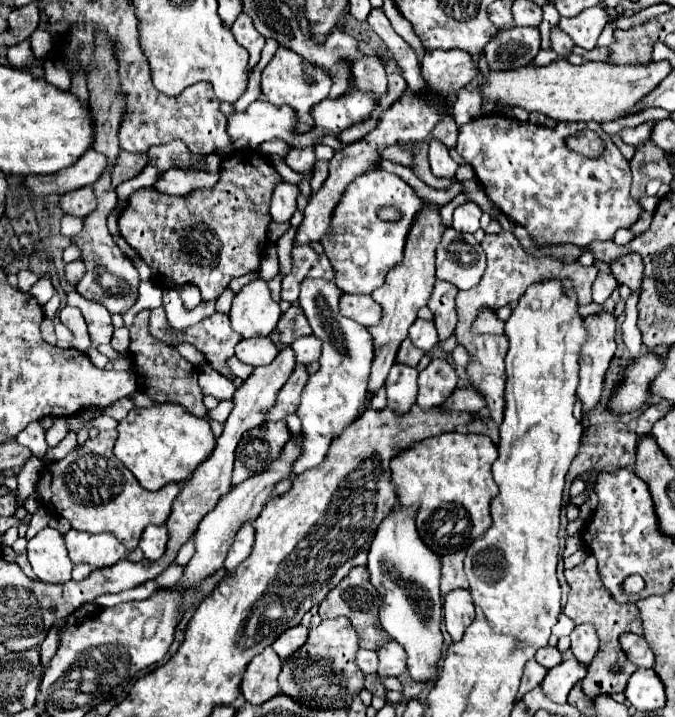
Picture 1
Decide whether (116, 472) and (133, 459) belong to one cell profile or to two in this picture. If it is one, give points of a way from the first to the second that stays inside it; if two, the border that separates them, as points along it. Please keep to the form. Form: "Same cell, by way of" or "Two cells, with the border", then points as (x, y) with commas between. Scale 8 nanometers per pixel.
Two cells, with the border (118, 437), (113, 448), (113, 454), (134, 474), (134, 477), (136, 477), (138, 483), (140, 483), (140, 485), (143, 487)

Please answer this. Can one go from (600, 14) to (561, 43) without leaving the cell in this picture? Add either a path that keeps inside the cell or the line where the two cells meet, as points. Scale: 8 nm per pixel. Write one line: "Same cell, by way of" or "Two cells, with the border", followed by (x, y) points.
Two cells, with the border (557, 26), (560, 31), (565, 31), (574, 40), (575, 46)

